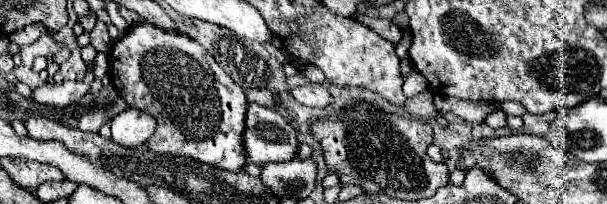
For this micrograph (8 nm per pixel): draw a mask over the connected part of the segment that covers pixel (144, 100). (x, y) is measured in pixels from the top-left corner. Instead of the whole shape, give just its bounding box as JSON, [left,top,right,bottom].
[110,23,246,171]

